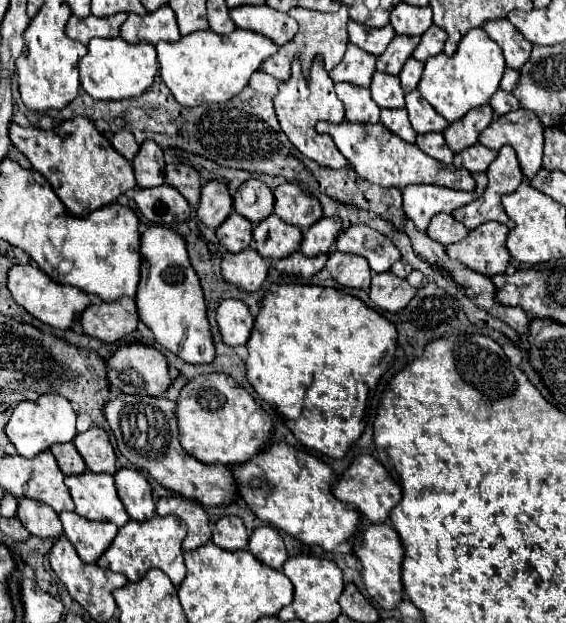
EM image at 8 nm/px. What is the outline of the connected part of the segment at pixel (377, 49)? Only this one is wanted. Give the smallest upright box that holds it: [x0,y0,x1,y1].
[348,21,396,57]

